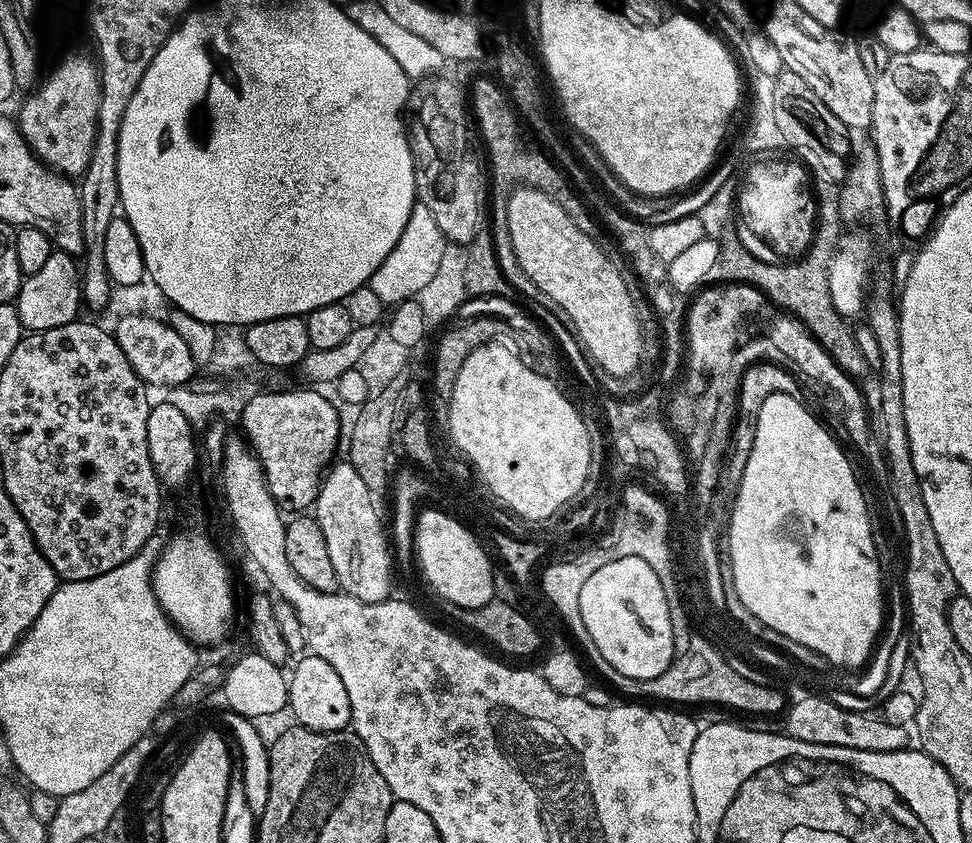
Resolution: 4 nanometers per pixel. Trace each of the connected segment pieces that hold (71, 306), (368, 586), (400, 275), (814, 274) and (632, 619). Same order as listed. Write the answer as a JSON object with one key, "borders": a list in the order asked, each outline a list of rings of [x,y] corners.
{"borders":[[[[53,250],[49,260],[36,273],[24,276],[20,282],[20,293],[14,301],[21,329],[29,333],[45,332],[77,319],[79,312],[76,311],[82,308],[81,275],[81,269],[73,257],[66,252]]],[[[349,462],[333,463],[321,479],[320,492],[316,496],[314,515],[326,538],[326,550],[330,550],[330,563],[338,574],[340,588],[347,595],[367,604],[382,602],[393,595],[394,553],[386,524],[380,521],[376,501],[361,475]]],[[[417,203],[408,215],[407,222],[402,225],[402,238],[386,254],[382,266],[373,274],[370,287],[385,306],[395,306],[404,300],[416,298],[427,282],[437,273],[438,262],[441,261],[446,237],[442,230],[438,230],[438,222],[426,206]]],[[[820,192],[818,196],[818,223],[814,239],[803,256],[783,264],[762,262],[738,238],[735,227],[728,226],[718,239],[720,257],[716,263],[715,275],[719,279],[733,284],[748,284],[763,292],[777,308],[793,315],[800,323],[808,327],[808,333],[823,346],[830,358],[853,378],[861,378],[870,371],[866,354],[858,350],[856,333],[853,325],[834,308],[834,298],[830,296],[830,282],[828,281],[828,267],[832,255],[836,252],[836,245],[840,243],[842,235],[842,217],[840,215],[840,201],[835,195]]],[[[618,558],[599,566],[583,583],[579,605],[594,646],[620,674],[638,680],[656,679],[673,667],[675,636],[666,594],[658,574],[642,558]]]]}

